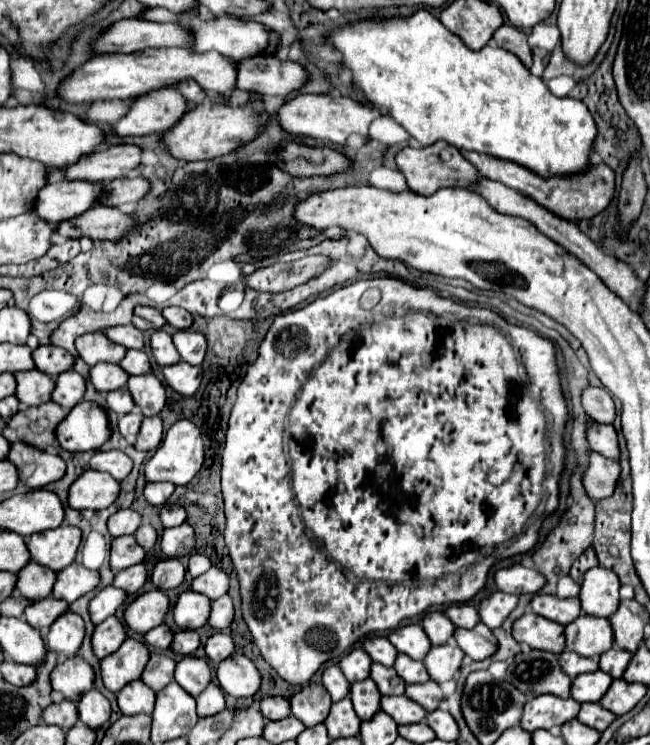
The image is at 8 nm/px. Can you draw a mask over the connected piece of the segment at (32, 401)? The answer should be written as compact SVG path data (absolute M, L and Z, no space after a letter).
M31 369L31 371L19 371L15 373L17 379L17 397L25 407L31 405L43 405L47 401L51 401L51 391L55 389L55 381L39 371L39 369Z

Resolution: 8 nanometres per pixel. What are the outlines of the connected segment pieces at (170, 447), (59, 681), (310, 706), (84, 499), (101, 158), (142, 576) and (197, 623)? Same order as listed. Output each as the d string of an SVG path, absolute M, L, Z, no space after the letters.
M187 419L177 421L163 437L155 455L145 463L147 481L171 481L175 485L187 485L203 467L205 461L205 445L201 431Z
M79 655L69 657L65 663L57 665L51 673L51 685L61 691L65 699L79 701L95 683L95 671Z
M309 681L299 693L295 693L291 697L291 711L293 715L303 721L307 727L315 727L319 723L323 723L329 715L333 701L327 693L327 689L323 687L323 683L315 683Z
M85 471L69 489L69 505L73 509L105 509L113 505L119 497L119 481L113 479L109 473L99 471Z
M121 143L83 157L79 163L67 167L65 177L111 183L113 179L125 177L129 171L137 169L139 163L141 163L141 147Z
M139 563L139 565L133 565L133 567L127 567L127 569L119 571L115 575L113 585L119 587L119 589L125 589L127 593L137 593L147 583L147 579L149 579L147 565Z
M185 591L177 599L177 605L173 609L175 623L181 629L199 629L207 625L209 613L211 613L211 599L195 591Z

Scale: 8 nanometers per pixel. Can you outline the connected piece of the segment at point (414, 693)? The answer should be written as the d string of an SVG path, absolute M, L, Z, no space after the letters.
M427 681L427 683L419 683L419 685L407 685L405 695L409 699L417 701L427 713L435 711L439 707L439 703L445 699L441 687L435 681Z

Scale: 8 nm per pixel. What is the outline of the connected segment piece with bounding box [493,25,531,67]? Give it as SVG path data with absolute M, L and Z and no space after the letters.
M501 25L493 35L497 47L515 53L525 67L531 67L531 47L527 43L527 35L513 25Z

